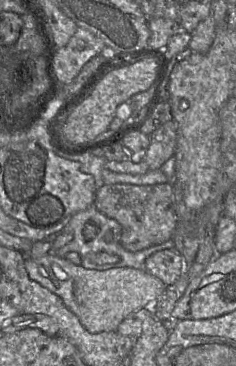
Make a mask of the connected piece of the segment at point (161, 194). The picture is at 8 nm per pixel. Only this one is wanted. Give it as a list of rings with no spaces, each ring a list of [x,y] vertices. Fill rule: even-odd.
[[[170,182],[154,185],[103,184],[96,191],[94,205],[121,225],[120,244],[130,252],[141,251],[172,239],[177,226],[174,191]]]

